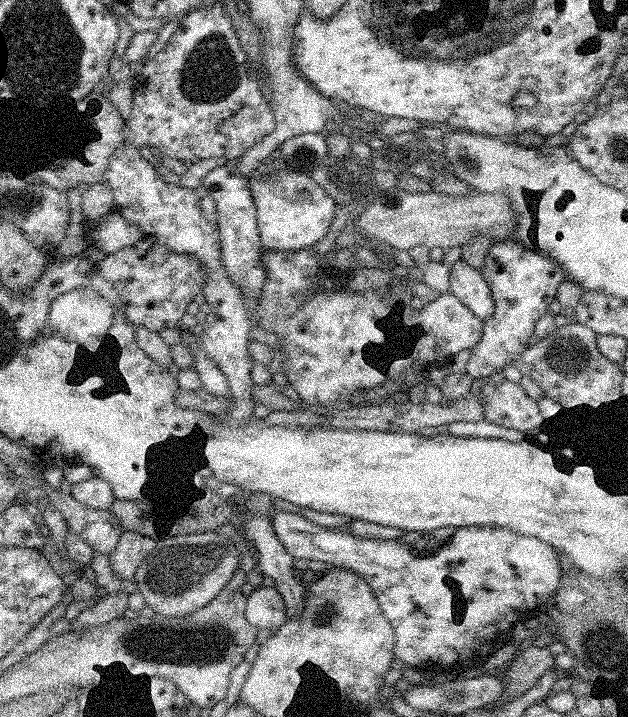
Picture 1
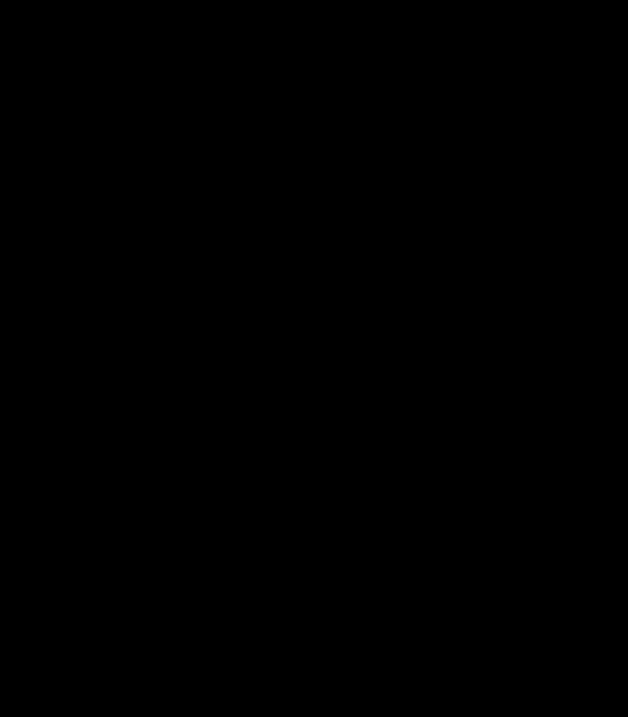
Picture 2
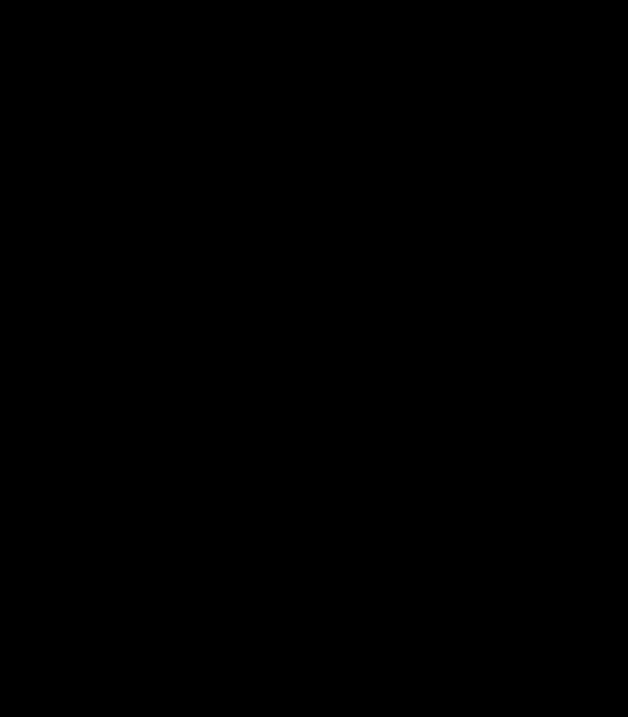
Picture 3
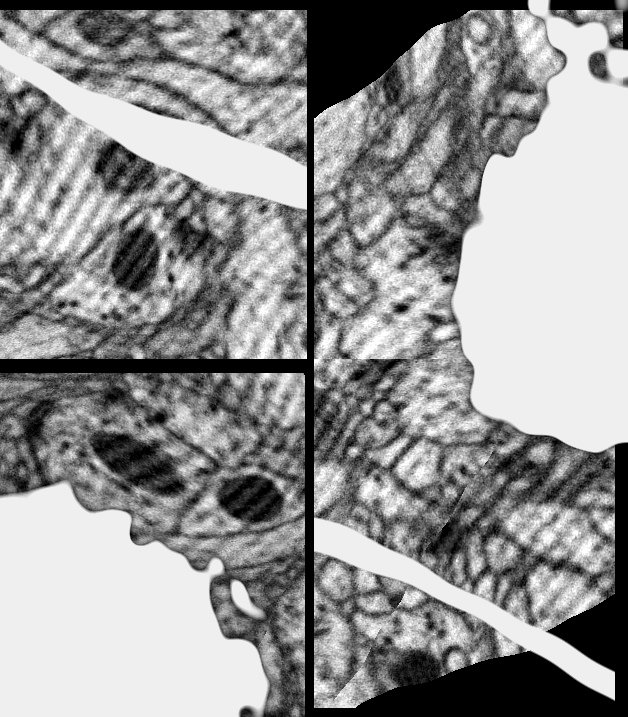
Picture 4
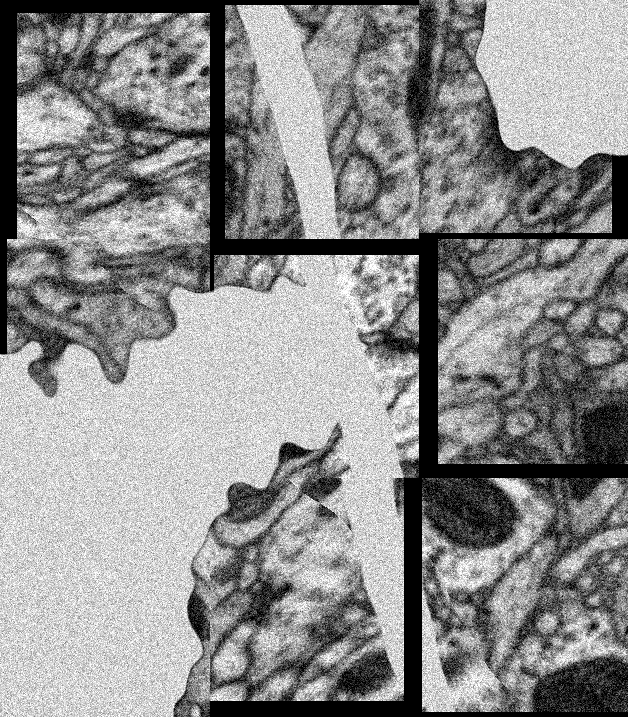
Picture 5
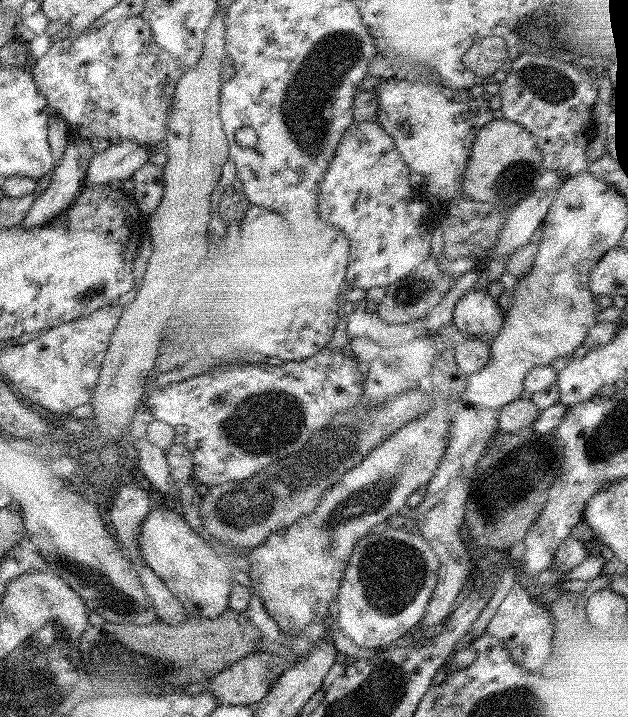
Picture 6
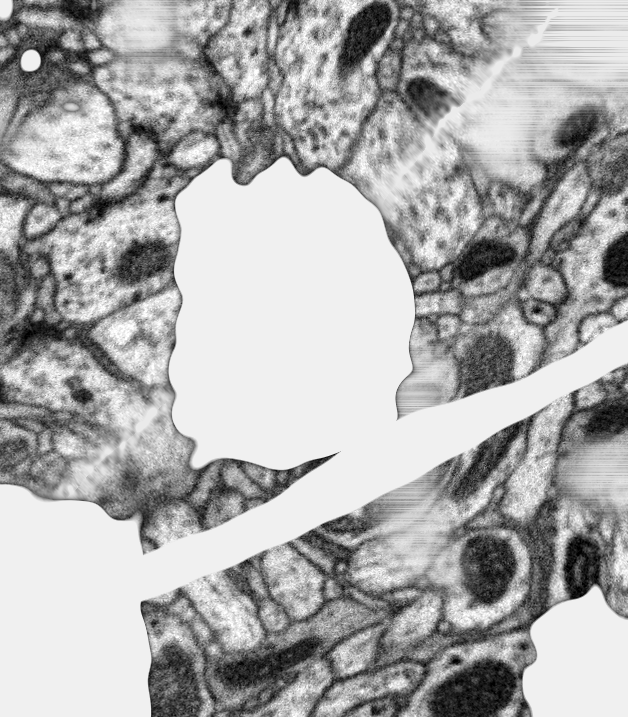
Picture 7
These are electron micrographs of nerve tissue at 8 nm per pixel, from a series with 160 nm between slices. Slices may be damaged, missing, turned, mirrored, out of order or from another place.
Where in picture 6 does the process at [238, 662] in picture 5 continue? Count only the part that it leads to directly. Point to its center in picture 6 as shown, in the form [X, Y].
[244, 684]

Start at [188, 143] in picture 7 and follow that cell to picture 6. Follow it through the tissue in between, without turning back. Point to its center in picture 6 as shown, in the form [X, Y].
[120, 162]

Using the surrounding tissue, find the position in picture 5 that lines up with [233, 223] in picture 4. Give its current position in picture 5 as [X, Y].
[530, 401]

